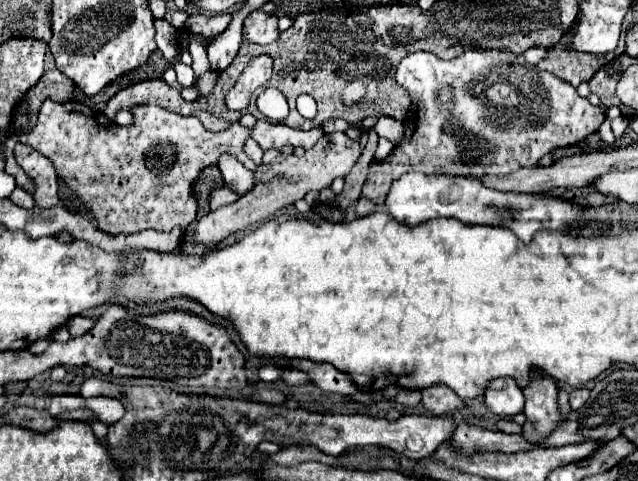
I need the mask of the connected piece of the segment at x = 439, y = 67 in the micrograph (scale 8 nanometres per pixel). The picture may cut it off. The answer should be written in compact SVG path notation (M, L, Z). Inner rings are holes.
M466 51L452 61L442 61L432 53L410 53L406 55L396 71L396 81L410 93L412 107L404 121L406 135L398 147L384 161L372 161L370 175L364 183L364 197L374 201L376 205L384 205L384 199L390 191L390 185L404 173L438 173L448 171L452 175L508 175L512 171L524 167L536 167L538 159L550 153L556 147L570 147L584 141L590 133L598 131L602 121L606 119L606 111L602 107L590 105L588 99L580 97L578 91L558 79L556 75L548 75L546 71L538 71L536 67L518 65L512 61L500 61L500 55L514 55L510 51ZM500 67L508 67L508 81L500 83ZM452 87L454 103L438 103L438 89ZM476 145L482 151L480 161L466 163L466 147Z

